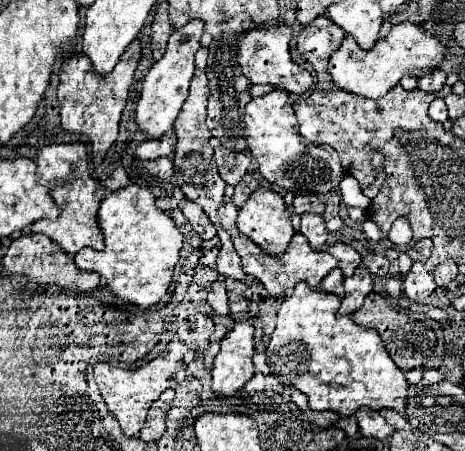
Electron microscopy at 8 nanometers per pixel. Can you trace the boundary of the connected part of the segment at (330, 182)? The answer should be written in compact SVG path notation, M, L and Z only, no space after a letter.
M272 90L266 96L252 98L244 112L244 140L258 162L260 174L270 182L290 192L326 194L334 190L344 178L340 158L330 146L316 146L304 142L298 132L298 122L288 100L288 92Z

